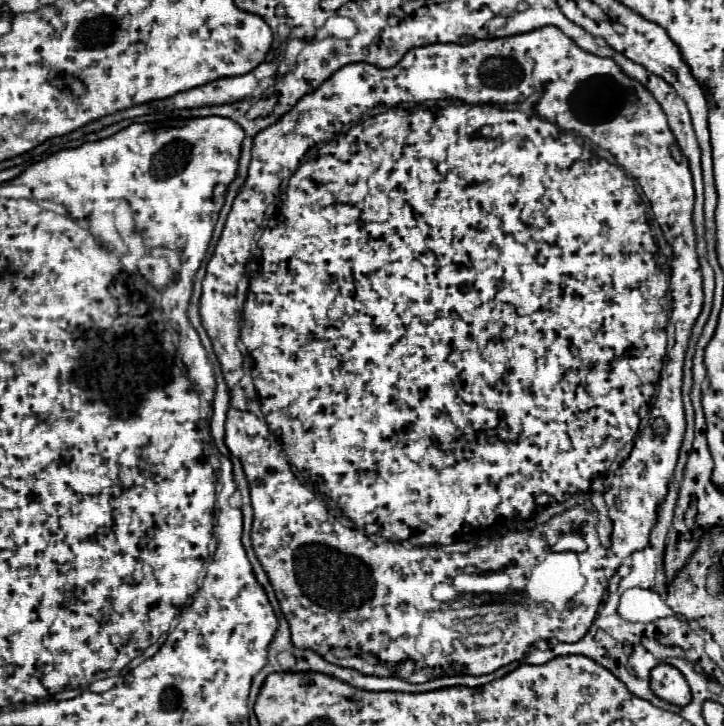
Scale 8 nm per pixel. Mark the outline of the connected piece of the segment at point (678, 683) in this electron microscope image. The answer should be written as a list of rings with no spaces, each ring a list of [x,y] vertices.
[[[658,664],[652,670],[652,676],[650,676],[650,688],[658,698],[662,698],[662,700],[666,700],[670,704],[688,706],[692,702],[688,682],[680,674],[680,670],[676,670],[674,666]]]

